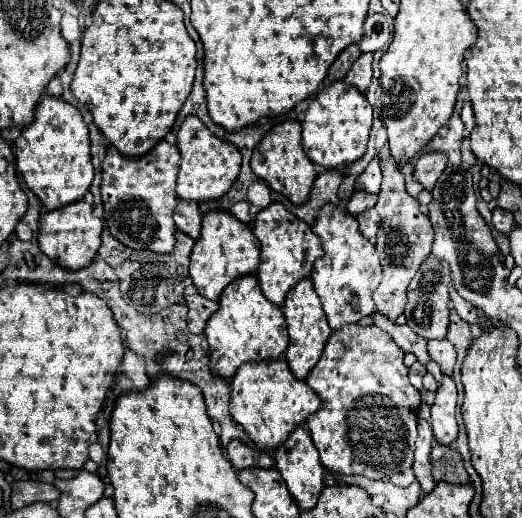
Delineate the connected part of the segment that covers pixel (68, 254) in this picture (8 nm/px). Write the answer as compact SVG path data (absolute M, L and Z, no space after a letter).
M75 201L61 209L49 211L41 215L39 227L41 227L39 229L39 247L55 265L69 269L69 271L77 271L77 269L87 267L97 257L97 249L101 245L103 223L101 219L93 215L93 207L89 203Z

